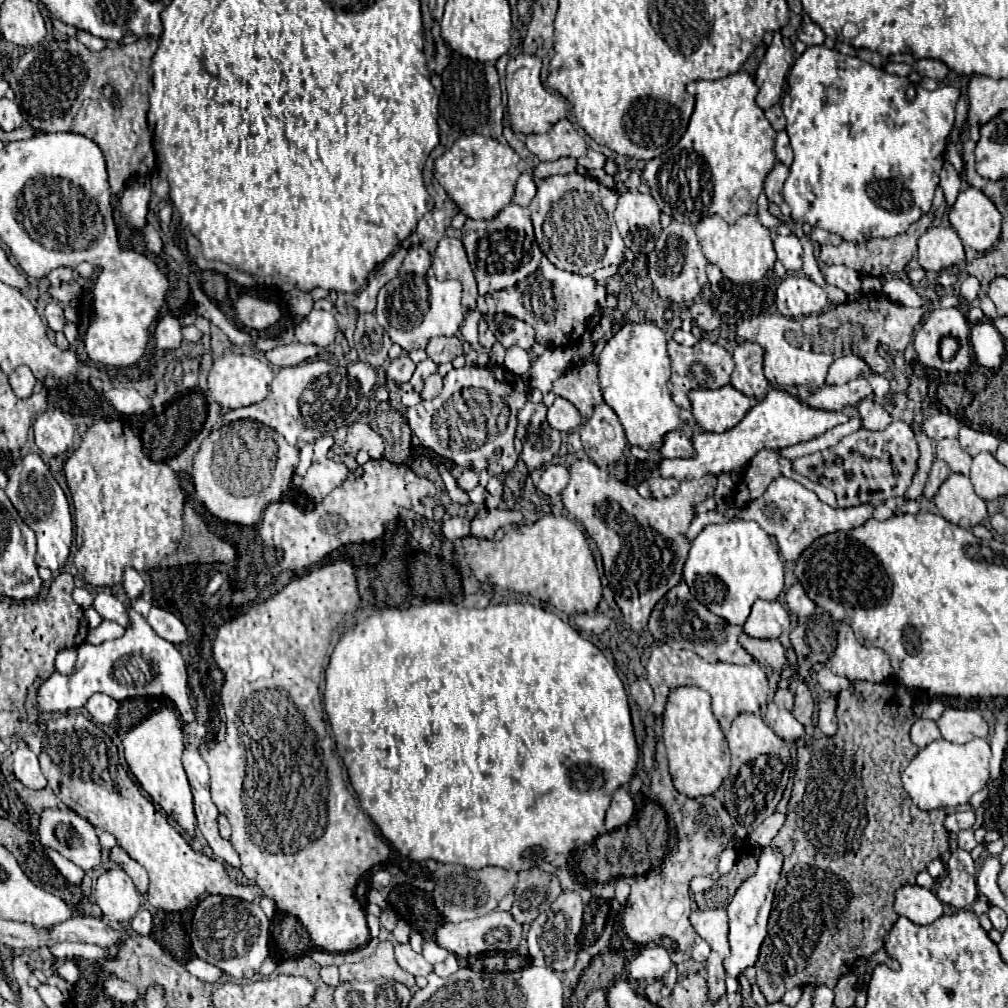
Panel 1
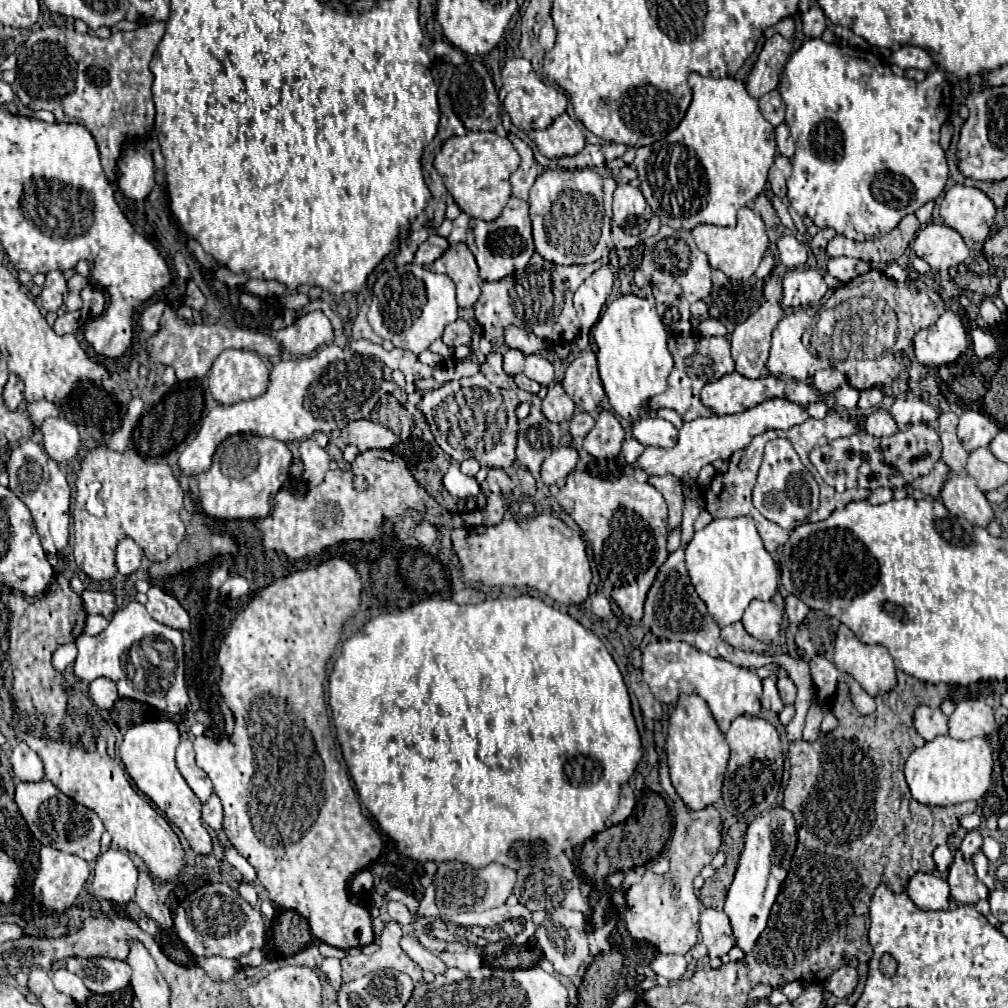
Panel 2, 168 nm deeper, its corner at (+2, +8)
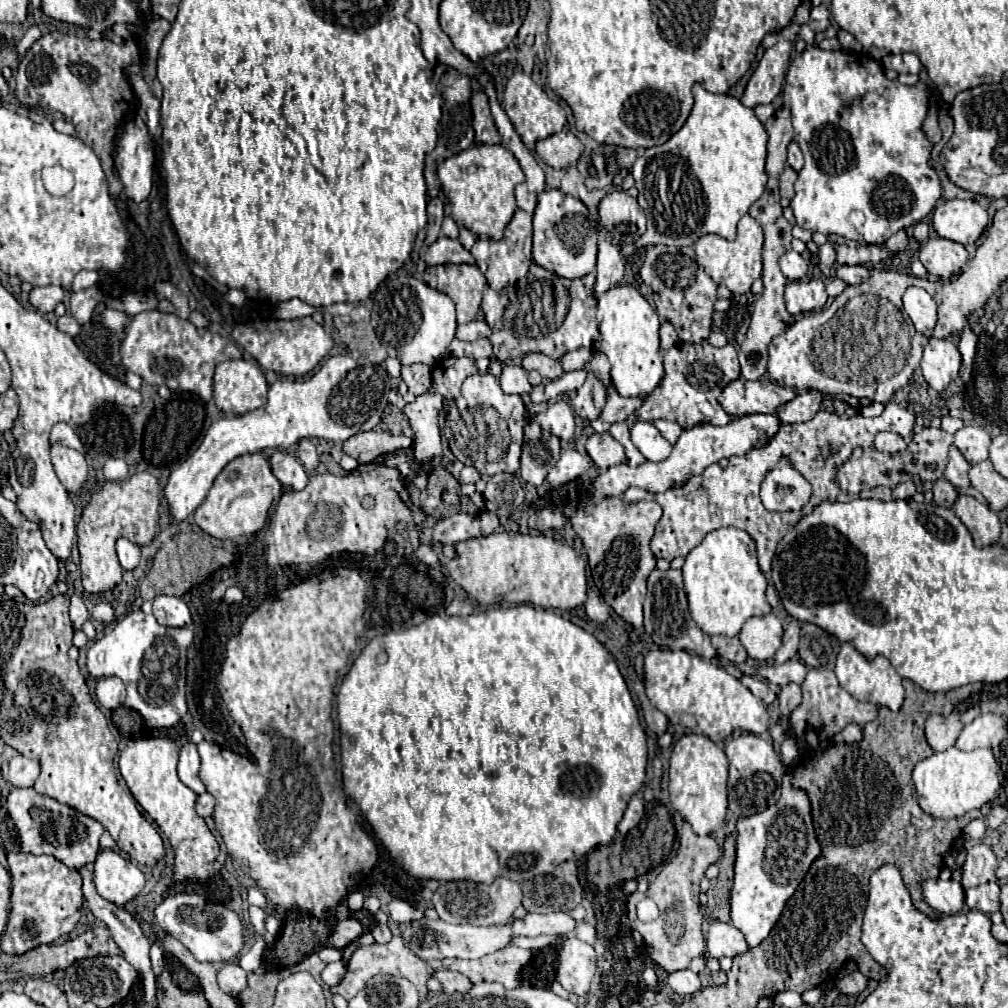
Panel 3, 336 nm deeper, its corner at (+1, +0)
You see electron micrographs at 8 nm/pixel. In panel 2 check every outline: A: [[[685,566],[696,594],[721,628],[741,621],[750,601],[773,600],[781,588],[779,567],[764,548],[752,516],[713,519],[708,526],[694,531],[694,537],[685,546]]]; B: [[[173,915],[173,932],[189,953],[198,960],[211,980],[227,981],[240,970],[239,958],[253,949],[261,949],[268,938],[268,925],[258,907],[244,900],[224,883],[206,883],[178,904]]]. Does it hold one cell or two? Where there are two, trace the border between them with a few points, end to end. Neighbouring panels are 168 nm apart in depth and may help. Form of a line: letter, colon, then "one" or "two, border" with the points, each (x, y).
A: one
B: two, border (198, 960), (209, 955), (221, 955), (238, 960)

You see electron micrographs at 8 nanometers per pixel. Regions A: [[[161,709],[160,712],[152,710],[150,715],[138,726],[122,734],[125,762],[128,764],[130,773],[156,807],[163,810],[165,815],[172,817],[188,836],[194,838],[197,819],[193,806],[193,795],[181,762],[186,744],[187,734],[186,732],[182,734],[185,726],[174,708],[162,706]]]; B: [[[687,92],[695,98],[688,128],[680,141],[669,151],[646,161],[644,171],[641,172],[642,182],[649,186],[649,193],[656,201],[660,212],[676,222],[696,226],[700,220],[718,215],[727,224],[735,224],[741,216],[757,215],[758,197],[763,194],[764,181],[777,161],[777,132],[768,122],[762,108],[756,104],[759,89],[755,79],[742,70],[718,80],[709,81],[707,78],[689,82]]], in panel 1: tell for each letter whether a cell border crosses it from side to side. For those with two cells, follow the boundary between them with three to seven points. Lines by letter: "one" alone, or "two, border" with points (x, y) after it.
A: one
B: one

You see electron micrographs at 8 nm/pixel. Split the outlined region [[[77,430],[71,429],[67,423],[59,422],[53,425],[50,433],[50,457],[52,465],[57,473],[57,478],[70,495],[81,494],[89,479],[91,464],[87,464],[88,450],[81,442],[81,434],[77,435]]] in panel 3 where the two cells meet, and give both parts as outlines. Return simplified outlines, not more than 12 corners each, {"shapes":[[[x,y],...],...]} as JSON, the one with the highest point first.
{"shapes":[[[67,423],[53,425],[50,445],[62,444],[88,456],[81,434]],[[62,444],[50,445],[57,478],[70,495],[89,479],[88,458]]]}

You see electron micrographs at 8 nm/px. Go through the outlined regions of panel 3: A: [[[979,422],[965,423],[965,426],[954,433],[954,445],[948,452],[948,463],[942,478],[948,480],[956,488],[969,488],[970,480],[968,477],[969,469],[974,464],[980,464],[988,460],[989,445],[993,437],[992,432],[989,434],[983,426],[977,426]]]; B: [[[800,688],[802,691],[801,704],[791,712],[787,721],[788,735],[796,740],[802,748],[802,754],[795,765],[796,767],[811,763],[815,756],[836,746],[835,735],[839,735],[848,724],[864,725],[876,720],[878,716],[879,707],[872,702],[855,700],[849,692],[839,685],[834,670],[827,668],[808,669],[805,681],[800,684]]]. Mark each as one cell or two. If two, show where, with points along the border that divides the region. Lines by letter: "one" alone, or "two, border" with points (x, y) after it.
A: two, border (954, 444), (956, 449), (972, 464)
B: one

